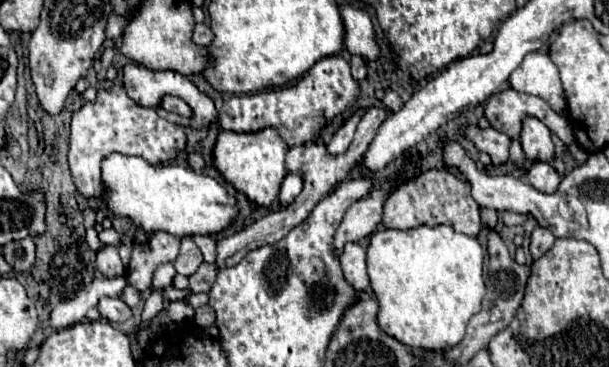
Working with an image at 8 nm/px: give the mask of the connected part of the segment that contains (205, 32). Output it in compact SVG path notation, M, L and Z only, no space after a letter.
M197 24L195 30L193 30L193 38L195 38L195 44L211 44L213 42L213 32L207 24Z

